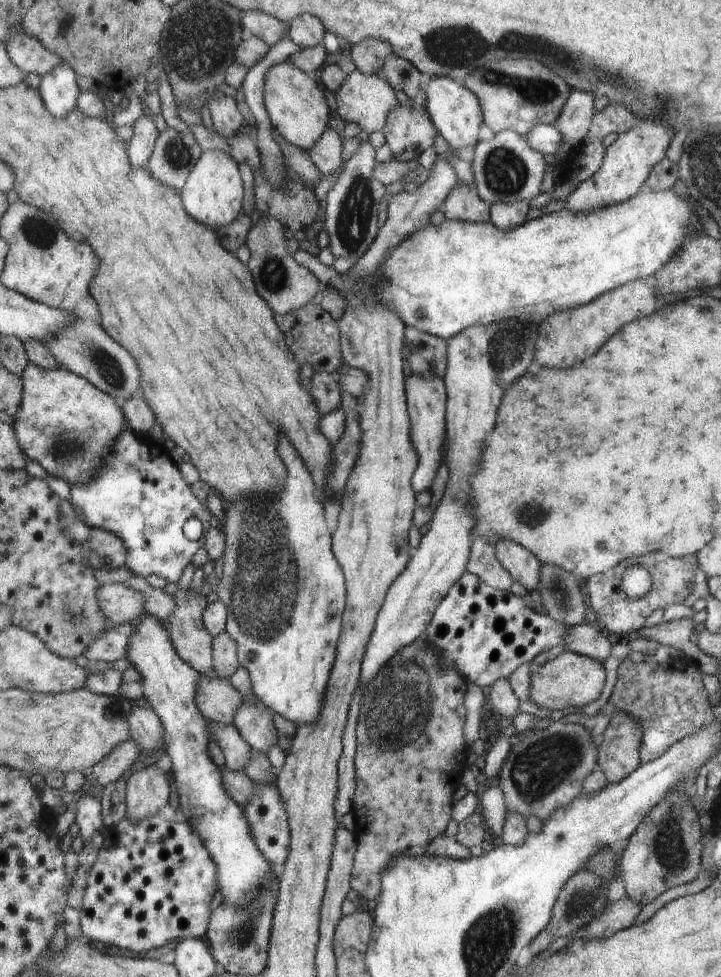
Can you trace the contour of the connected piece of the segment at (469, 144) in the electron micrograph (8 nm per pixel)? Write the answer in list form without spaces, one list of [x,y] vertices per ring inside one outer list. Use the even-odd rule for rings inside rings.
[[[438,76],[438,78],[428,78],[424,82],[425,104],[428,114],[432,116],[432,122],[436,124],[438,132],[442,138],[448,142],[452,150],[461,148],[476,148],[479,141],[479,133],[483,120],[482,105],[479,97],[464,85],[456,84],[455,80]]]

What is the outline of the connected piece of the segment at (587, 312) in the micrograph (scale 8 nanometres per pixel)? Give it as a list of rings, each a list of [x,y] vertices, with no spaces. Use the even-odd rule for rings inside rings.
[[[644,278],[632,280],[618,288],[612,288],[604,295],[598,296],[593,302],[554,312],[546,316],[538,326],[539,339],[536,340],[536,362],[546,368],[562,368],[568,370],[574,364],[580,364],[602,348],[608,338],[618,332],[626,322],[648,316],[654,312],[654,294],[646,286]]]

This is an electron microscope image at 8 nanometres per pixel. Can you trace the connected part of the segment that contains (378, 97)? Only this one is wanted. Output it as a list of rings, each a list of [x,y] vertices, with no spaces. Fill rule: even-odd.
[[[354,69],[353,72],[346,77],[346,82],[335,93],[336,98],[336,113],[346,123],[358,124],[362,128],[362,133],[369,136],[372,132],[382,130],[387,126],[387,116],[396,107],[398,103],[396,94],[391,84],[378,77],[377,73],[368,75],[363,72],[358,72]]]

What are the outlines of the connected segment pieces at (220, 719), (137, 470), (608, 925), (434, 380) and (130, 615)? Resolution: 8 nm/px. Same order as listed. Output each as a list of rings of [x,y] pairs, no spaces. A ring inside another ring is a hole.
[[[202,675],[198,700],[204,716],[218,724],[235,724],[236,712],[244,704],[244,698],[232,686],[231,680],[220,676],[208,678]]]
[[[129,427],[120,434],[116,454],[114,458],[104,460],[104,470],[98,478],[84,486],[71,486],[72,502],[81,509],[82,518],[90,528],[109,530],[126,542],[126,568],[136,576],[148,578],[157,574],[168,583],[178,584],[196,554],[206,547],[205,534],[212,529],[214,514],[184,480],[178,462],[164,442],[152,442],[136,433]],[[191,518],[198,518],[205,528],[205,534],[198,540],[190,540],[184,532],[184,526]]]
[[[626,895],[617,902],[609,903],[602,914],[595,916],[588,926],[573,935],[582,935],[592,940],[606,938],[618,930],[633,926],[642,907],[642,904],[634,902],[630,896]]]
[[[407,373],[406,378],[407,408],[412,424],[411,440],[412,448],[418,456],[419,466],[412,480],[412,488],[416,494],[430,491],[430,484],[436,476],[440,458],[442,458],[442,444],[444,444],[444,404],[446,404],[446,392],[444,382],[438,376],[424,378],[416,374]]]
[[[113,583],[100,586],[100,606],[106,618],[117,626],[133,624],[146,614],[146,596],[126,583]]]

